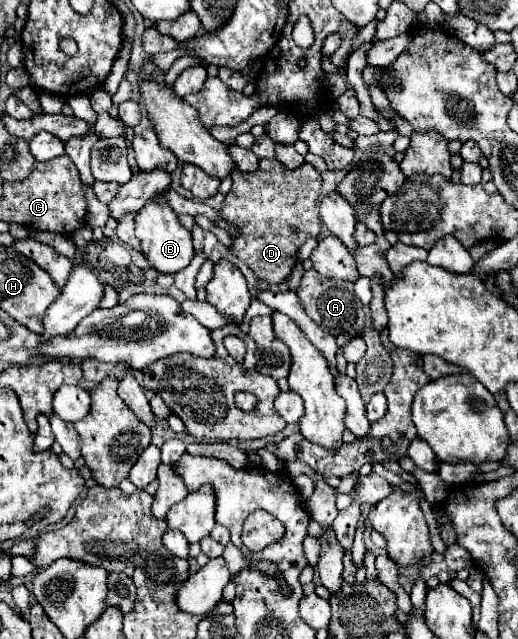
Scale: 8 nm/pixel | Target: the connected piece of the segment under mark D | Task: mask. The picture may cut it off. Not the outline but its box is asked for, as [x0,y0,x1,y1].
[223,158,321,282]

